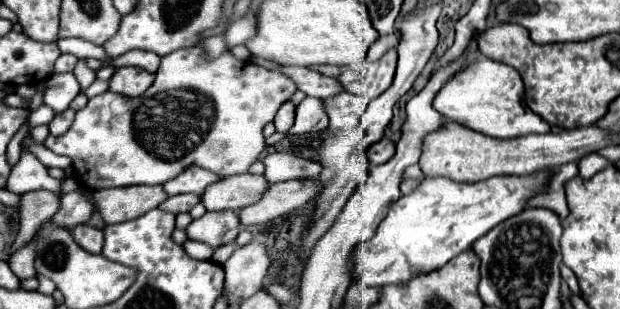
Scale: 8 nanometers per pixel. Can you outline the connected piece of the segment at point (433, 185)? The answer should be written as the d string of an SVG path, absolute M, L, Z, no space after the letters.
M552 172L530 176L496 176L484 182L452 182L448 178L424 178L420 186L396 200L378 226L372 240L364 240L352 254L354 278L364 286L380 290L388 284L404 284L420 274L438 270L448 260L468 250L498 222L508 220L526 208L526 200L540 192Z

